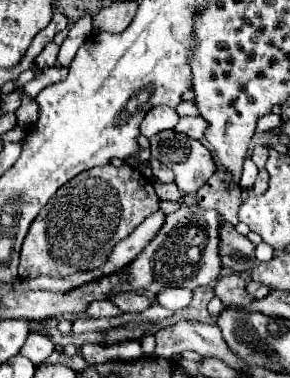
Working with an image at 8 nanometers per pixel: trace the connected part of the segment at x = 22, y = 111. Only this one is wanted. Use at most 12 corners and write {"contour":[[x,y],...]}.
{"contour":[[22,97],[16,115],[18,127],[24,131],[32,127],[36,119],[34,99]]}

